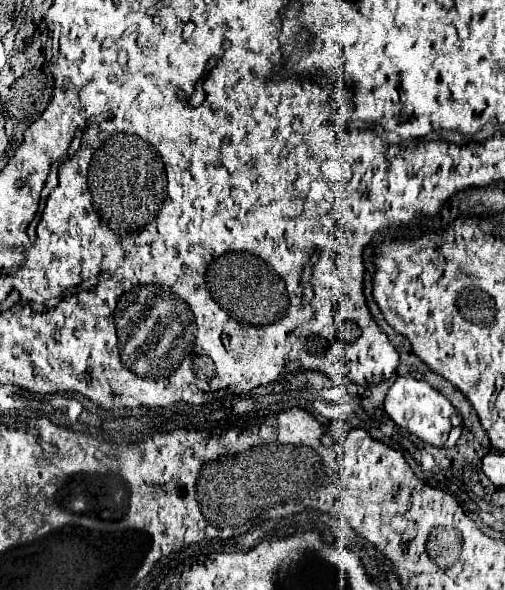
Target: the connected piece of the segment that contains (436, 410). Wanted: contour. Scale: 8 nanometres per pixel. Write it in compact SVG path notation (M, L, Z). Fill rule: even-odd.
M398 378L392 388L388 390L384 408L388 416L400 426L422 438L424 442L438 446L438 448L452 448L456 440L456 424L462 424L462 418L458 418L458 410L450 404L450 400L432 388L424 380L416 378Z

